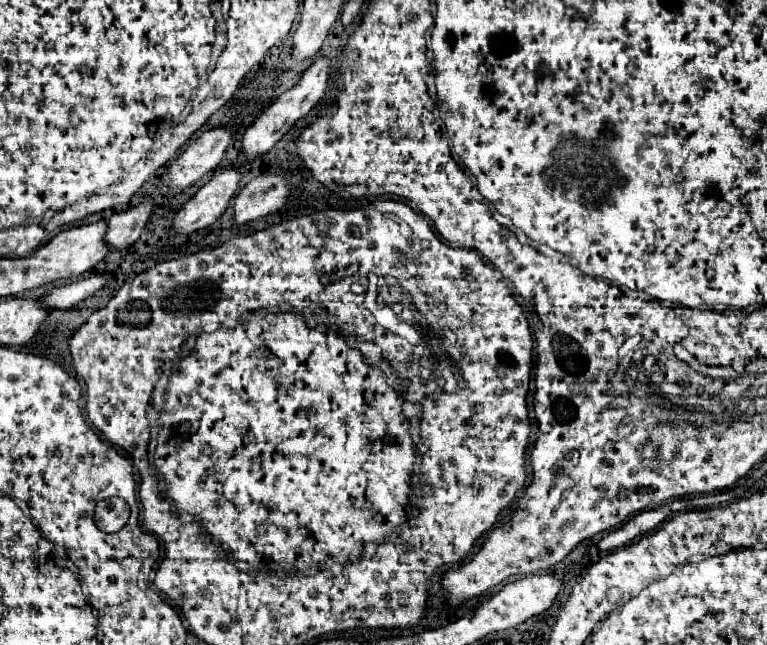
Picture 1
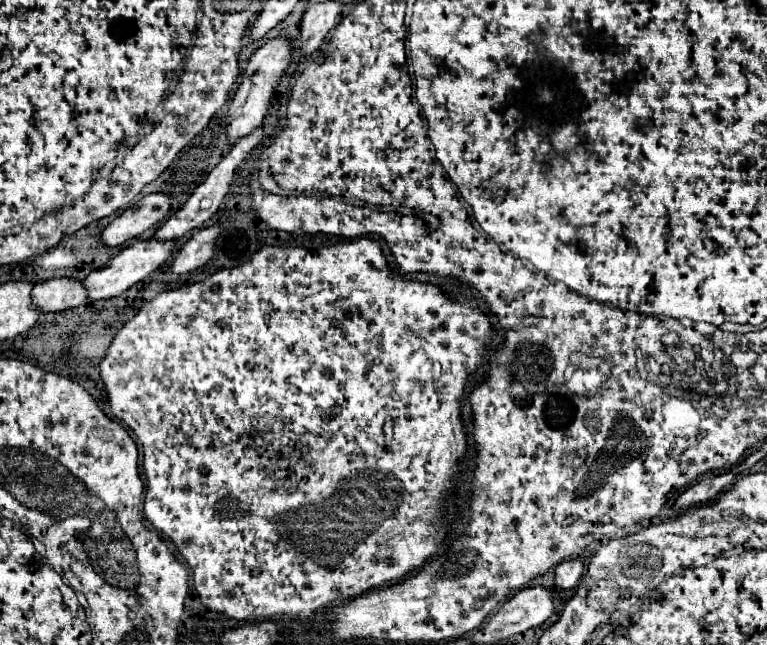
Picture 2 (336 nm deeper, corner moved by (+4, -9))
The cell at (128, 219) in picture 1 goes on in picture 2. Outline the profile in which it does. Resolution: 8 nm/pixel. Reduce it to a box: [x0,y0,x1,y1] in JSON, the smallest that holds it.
[32,279,86,313]

